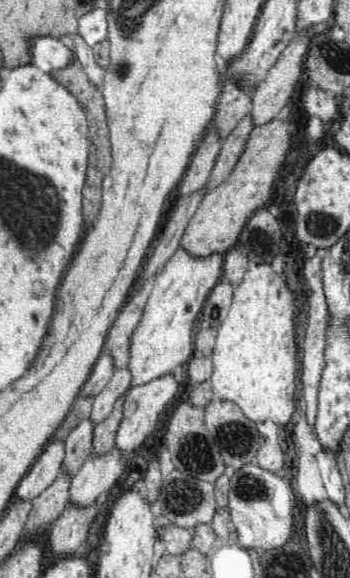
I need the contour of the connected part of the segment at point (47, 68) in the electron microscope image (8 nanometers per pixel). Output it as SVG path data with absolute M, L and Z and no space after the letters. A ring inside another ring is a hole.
M32 35L28 39L28 46L32 50L32 65L46 73L50 73L54 69L64 69L76 58L73 50L53 37Z

